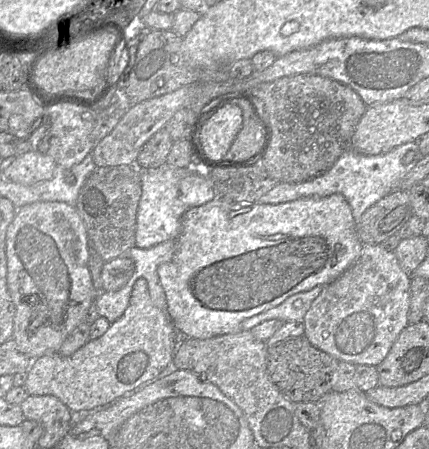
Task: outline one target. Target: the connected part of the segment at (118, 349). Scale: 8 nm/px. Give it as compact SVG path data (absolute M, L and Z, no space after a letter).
M139 278L123 315L111 323L102 336L89 340L71 356L55 352L33 360L23 387L29 395L55 396L72 413L89 411L159 378L163 371L172 367L177 346L178 332L172 320L151 300L147 281Z

